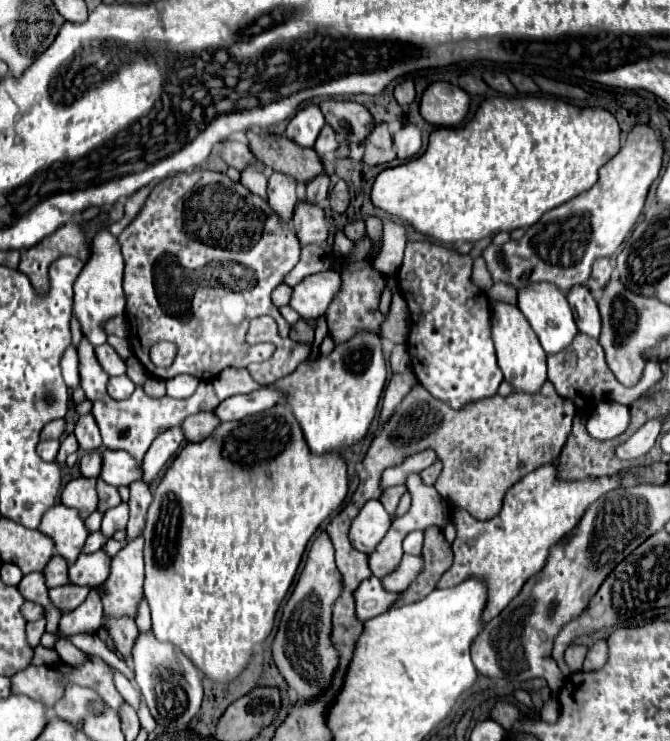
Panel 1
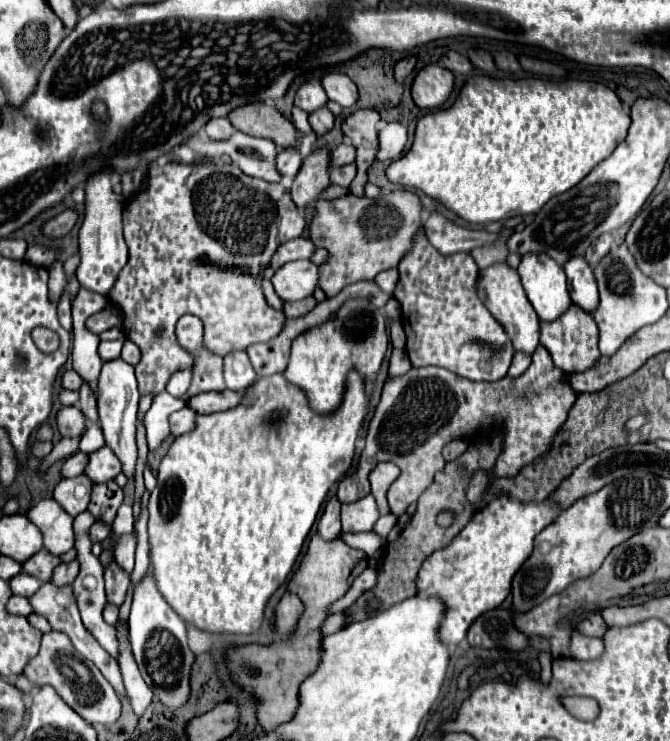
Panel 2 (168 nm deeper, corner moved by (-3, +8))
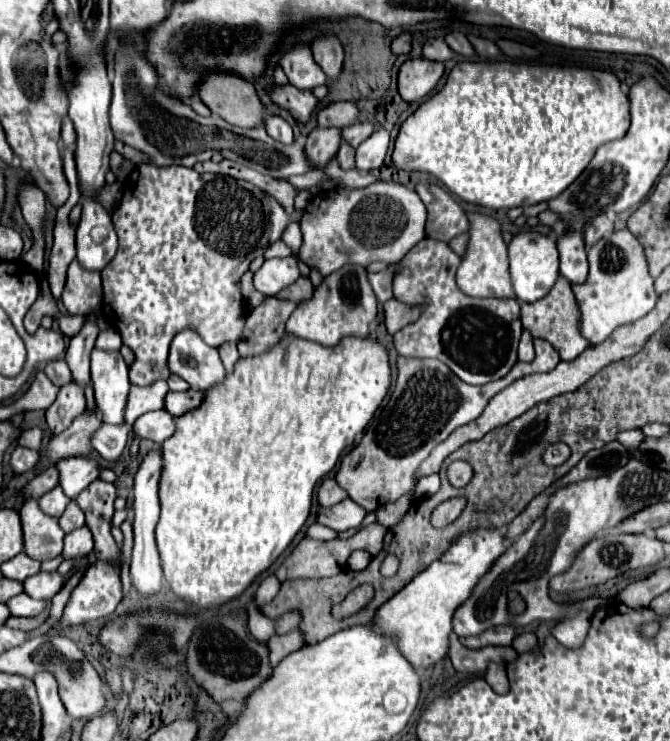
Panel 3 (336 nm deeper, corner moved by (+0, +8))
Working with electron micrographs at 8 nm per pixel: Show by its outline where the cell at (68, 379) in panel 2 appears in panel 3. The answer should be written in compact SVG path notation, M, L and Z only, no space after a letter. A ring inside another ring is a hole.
M54 360L54 362L48 362L46 368L44 368L46 376L56 384L56 386L62 386L66 384L68 380L72 380L72 374L70 374L70 368L64 360Z

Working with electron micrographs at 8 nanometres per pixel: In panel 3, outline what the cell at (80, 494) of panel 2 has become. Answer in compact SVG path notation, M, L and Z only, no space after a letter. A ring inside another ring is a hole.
M56 486L54 490L50 490L50 492L46 492L46 494L38 500L40 510L42 510L44 514L48 514L48 516L54 516L54 518L60 518L60 516L62 516L62 512L64 512L64 508L66 508L68 502L70 502L70 498L64 496L64 492L62 492L58 486Z

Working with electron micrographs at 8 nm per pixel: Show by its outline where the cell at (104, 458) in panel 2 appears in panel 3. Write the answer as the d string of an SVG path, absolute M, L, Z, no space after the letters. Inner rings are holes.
M66 458L56 464L60 472L60 488L68 498L76 498L92 480L98 478L100 464L92 458Z

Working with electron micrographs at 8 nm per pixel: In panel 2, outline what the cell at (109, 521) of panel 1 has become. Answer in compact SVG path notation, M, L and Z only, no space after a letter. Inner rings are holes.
M101 520L99 522L95 522L93 526L91 526L91 540L93 542L103 542L109 534L111 534L111 526L109 524L103 524Z

